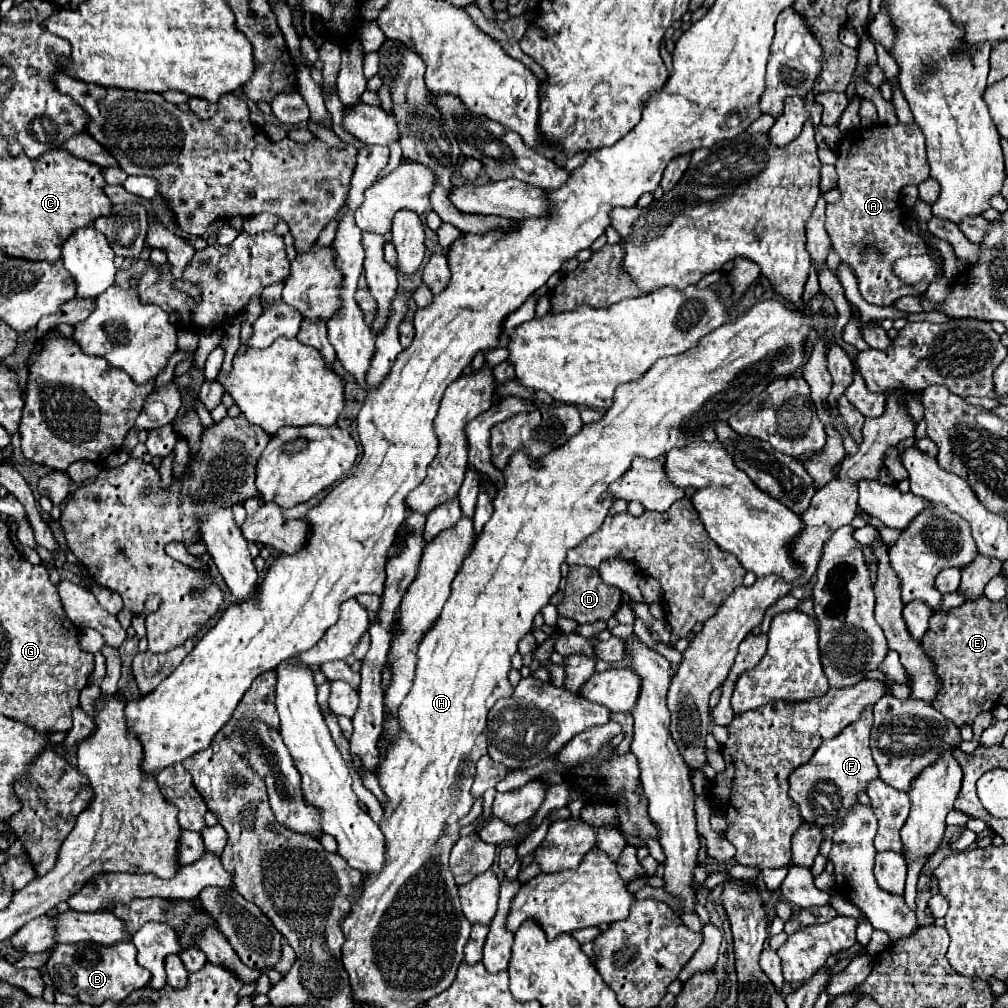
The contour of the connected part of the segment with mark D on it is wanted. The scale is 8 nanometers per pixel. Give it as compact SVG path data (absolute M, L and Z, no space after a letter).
M570 566L564 590L564 602L558 614L578 624L608 620L622 604L622 590L602 582L598 570L588 566Z

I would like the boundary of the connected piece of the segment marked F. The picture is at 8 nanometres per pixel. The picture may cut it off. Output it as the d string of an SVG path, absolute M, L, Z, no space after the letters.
M866 708L858 722L852 722L842 734L824 742L810 762L802 764L790 774L788 796L800 810L800 816L806 824L820 828L840 824L848 816L848 810L858 804L858 794L866 792L868 782L876 778L876 762L870 754L870 728L872 708Z

